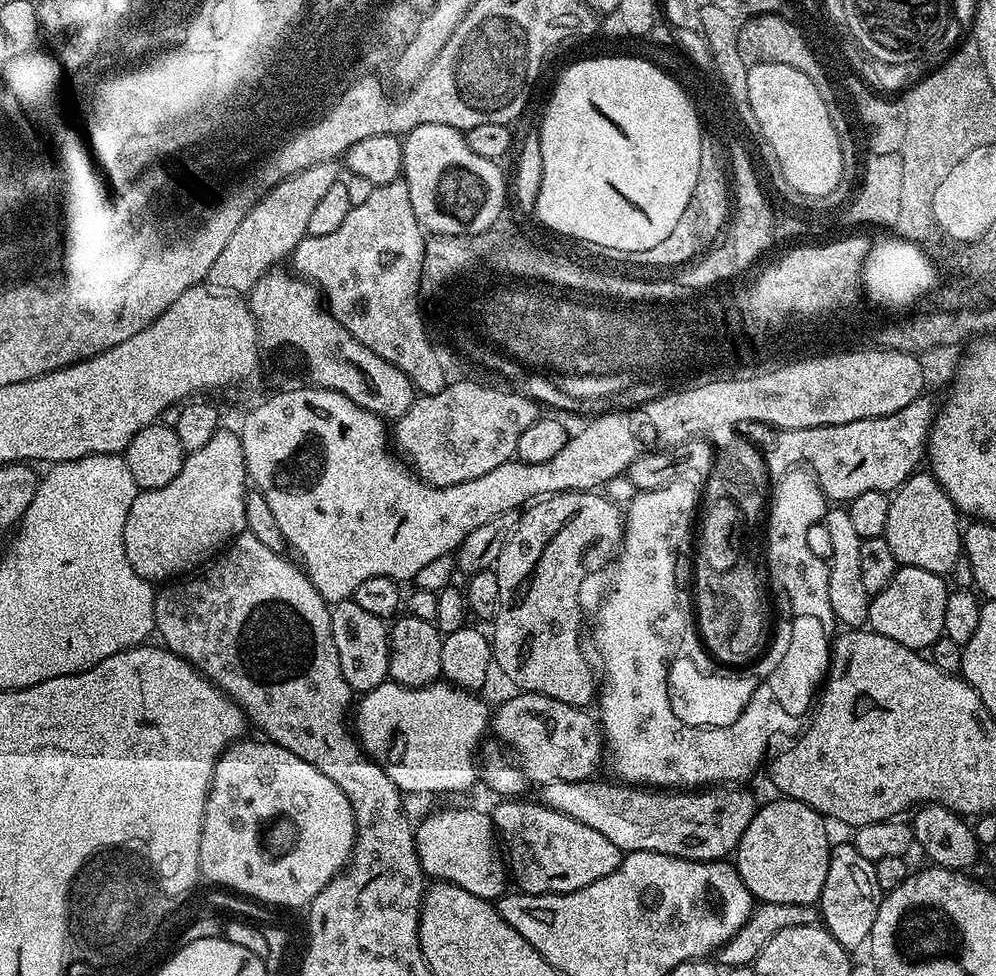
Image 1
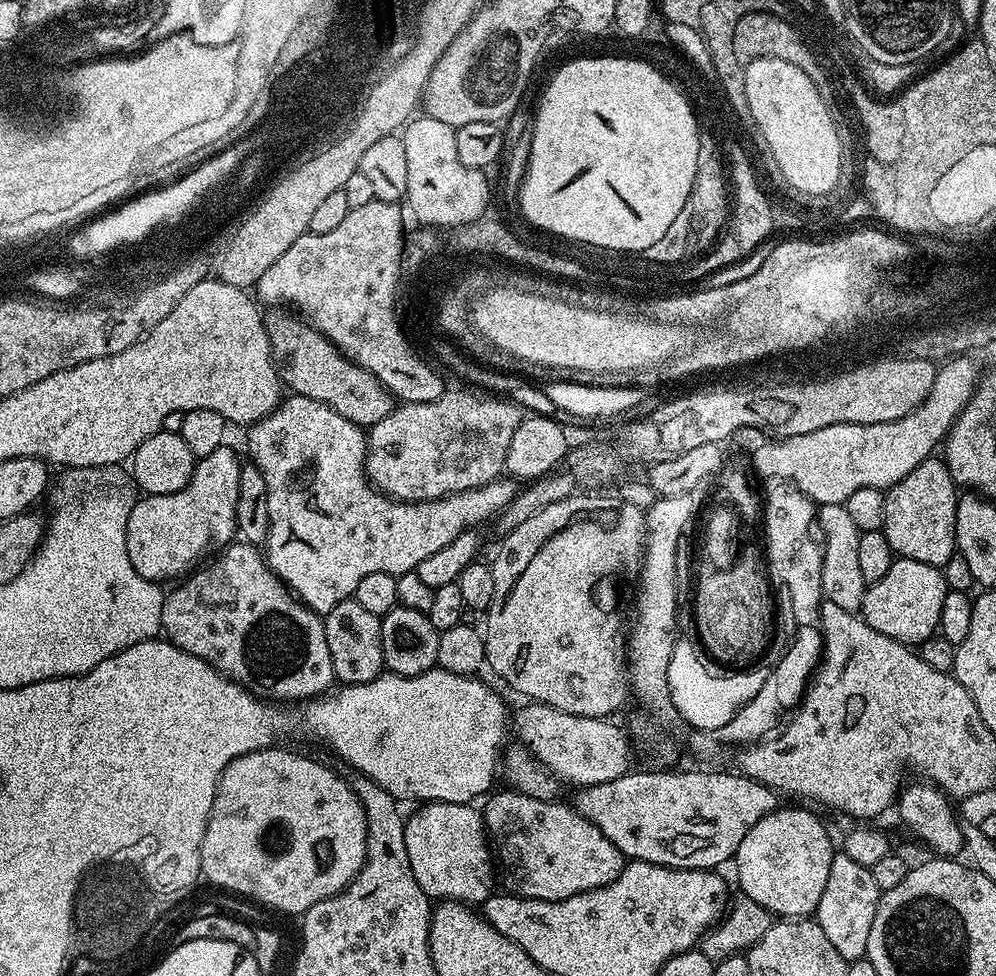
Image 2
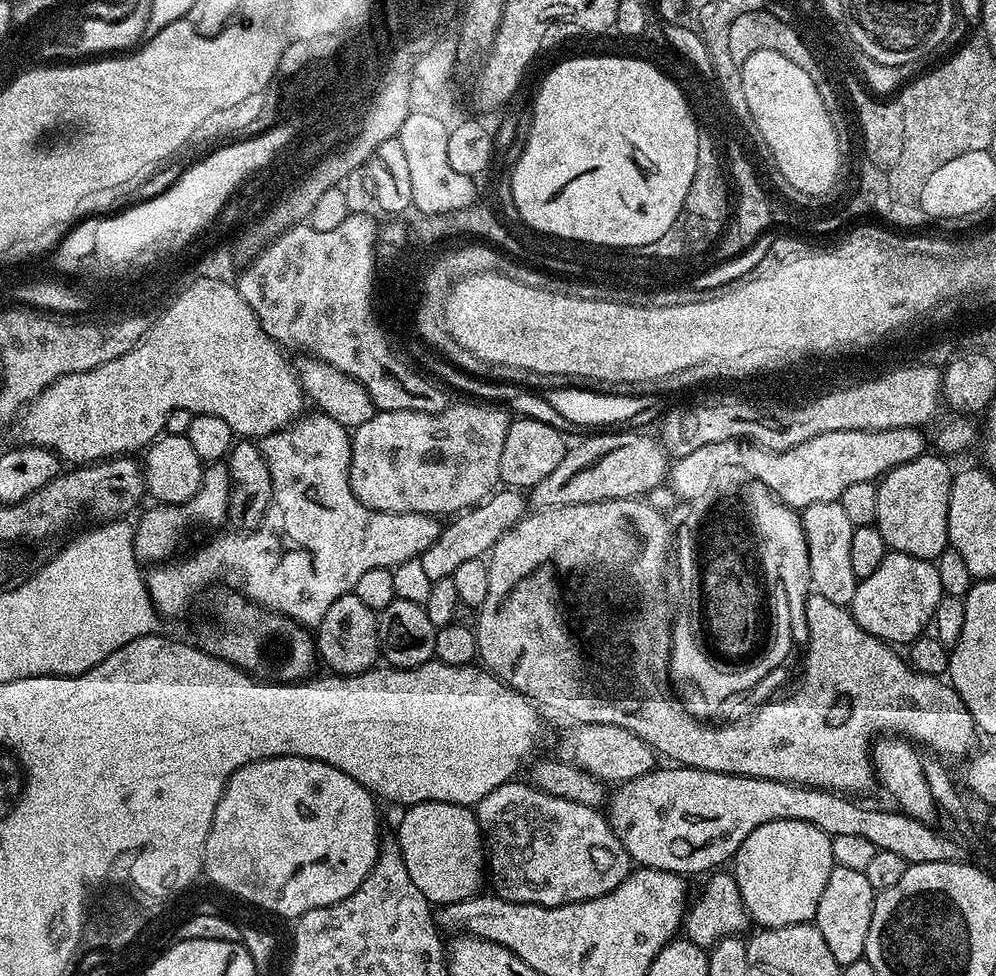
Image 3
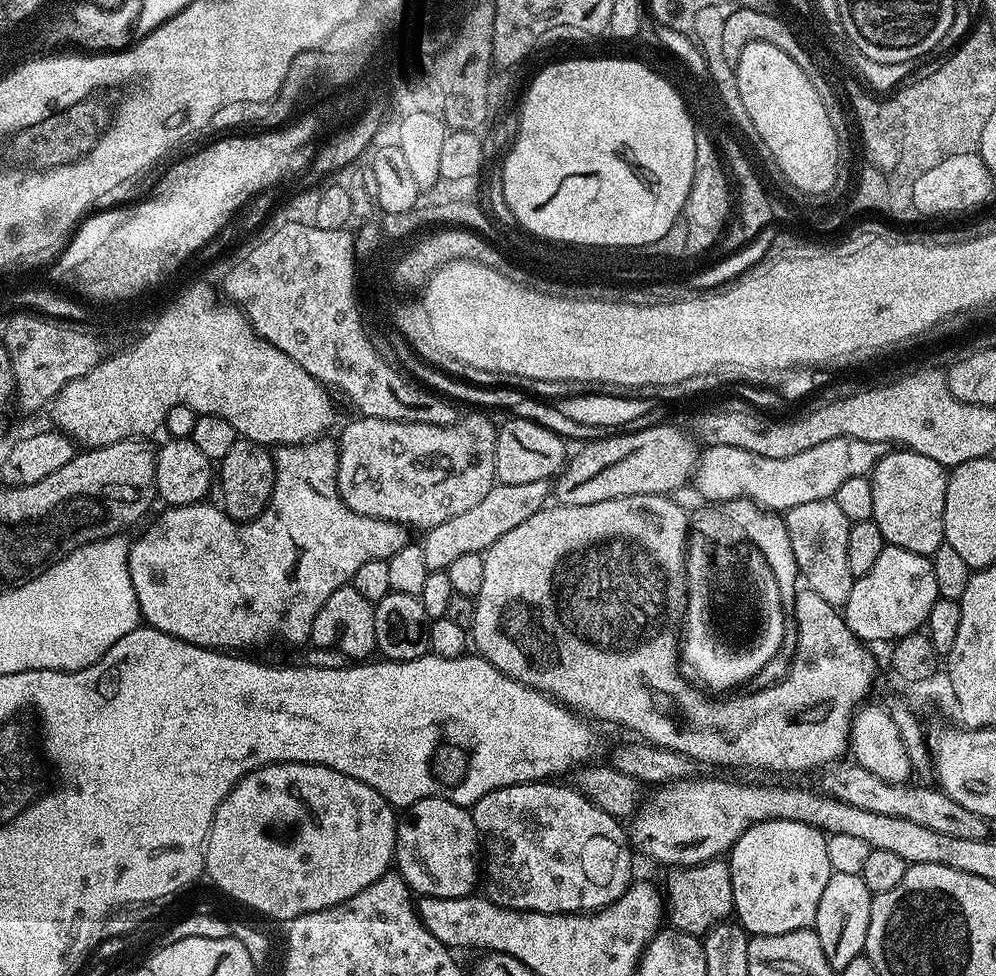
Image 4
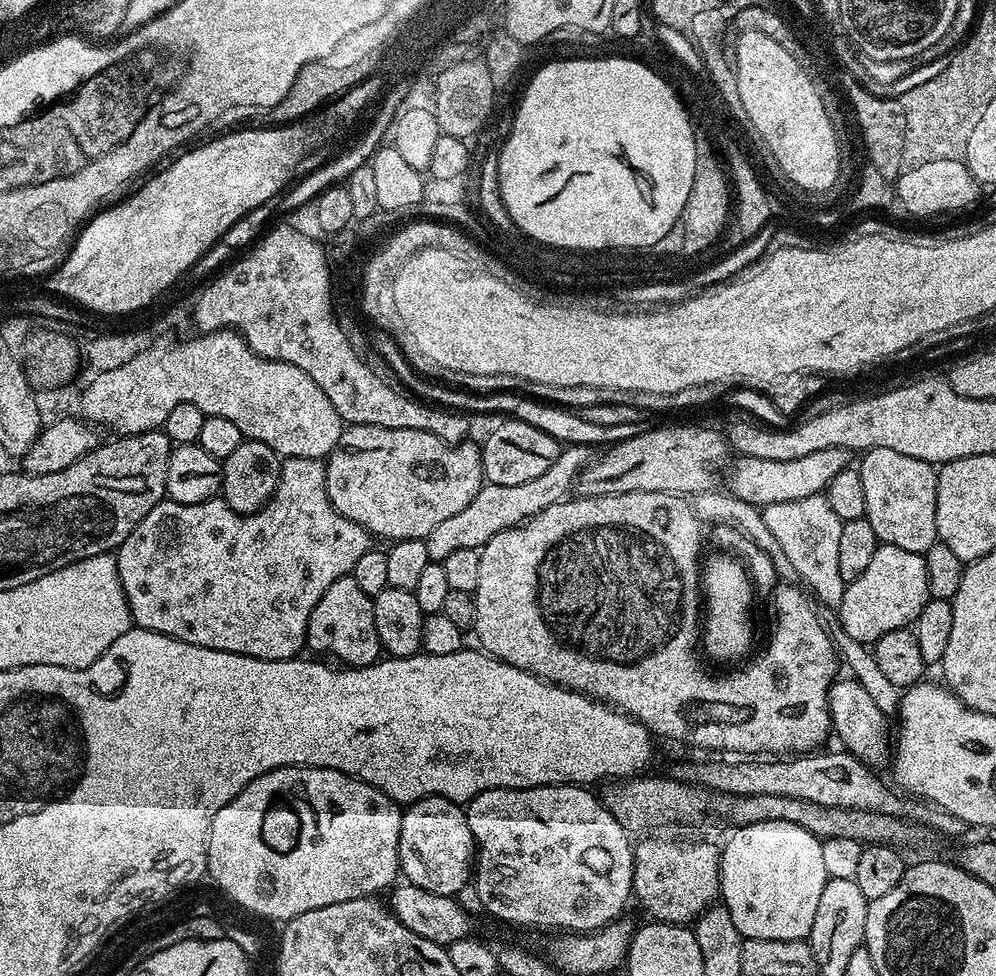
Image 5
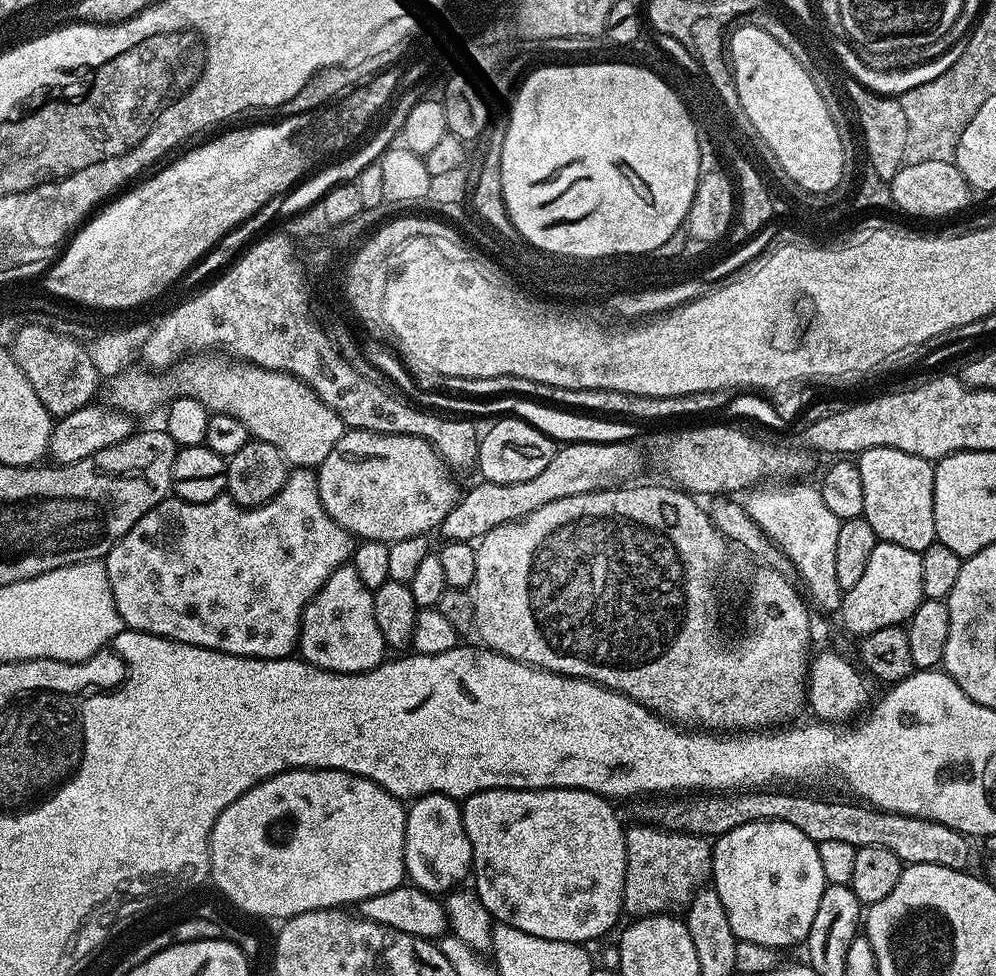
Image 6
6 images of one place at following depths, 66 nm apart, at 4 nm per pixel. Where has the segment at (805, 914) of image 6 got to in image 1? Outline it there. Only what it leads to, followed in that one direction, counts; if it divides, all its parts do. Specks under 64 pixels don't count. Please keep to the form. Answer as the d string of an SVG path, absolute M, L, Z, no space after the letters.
M775 798L757 807L746 834L734 853L736 872L750 894L766 904L816 904L822 894L828 869L828 828L825 817L810 805Z

